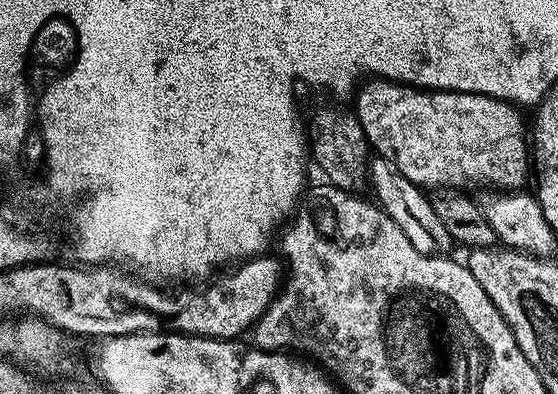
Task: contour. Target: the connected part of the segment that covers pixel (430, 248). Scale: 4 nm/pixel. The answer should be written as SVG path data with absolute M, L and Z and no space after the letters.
M378 154L372 155L367 165L367 175L369 188L375 191L374 199L378 206L401 230L401 234L409 238L409 243L416 250L421 250L421 254L426 256L434 256L443 250L446 244L452 243L449 230L445 230L445 226L441 226L441 218L437 218L432 197L418 184L409 182L409 178L405 178L405 174L401 174L401 170L393 166L393 162L389 162L384 156Z

